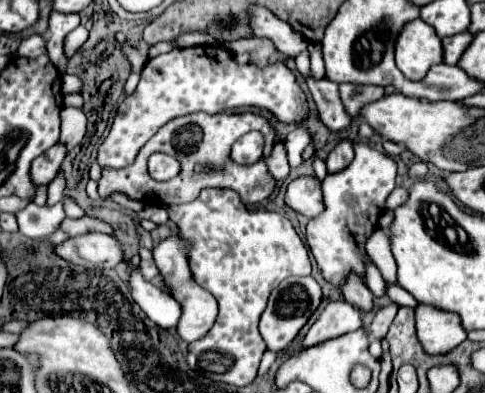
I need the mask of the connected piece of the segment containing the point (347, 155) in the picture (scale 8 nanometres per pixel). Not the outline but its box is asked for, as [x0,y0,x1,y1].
[325,141,353,173]

